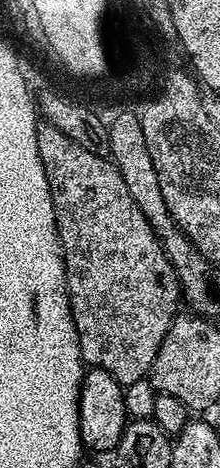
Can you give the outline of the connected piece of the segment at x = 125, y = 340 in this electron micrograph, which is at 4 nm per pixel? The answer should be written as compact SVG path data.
M45 120L37 125L37 152L41 156L41 164L45 168L45 176L49 180L49 188L55 205L55 223L59 233L59 242L63 245L63 263L67 269L67 298L71 302L71 315L73 324L77 328L77 340L83 361L88 367L96 366L109 372L109 376L113 376L118 381L122 378L132 378L134 382L146 379L150 375L151 365L157 356L157 348L161 348L161 340L165 340L165 332L169 332L171 322L180 309L181 283L179 275L175 273L175 265L167 259L163 244L155 234L155 229L149 224L149 220L145 220L145 212L141 212L137 200L129 196L129 188L125 188L125 180L121 180L121 172L115 167L114 162L102 154L89 152L89 148L81 148L81 144L69 140L69 136L65 136Z

